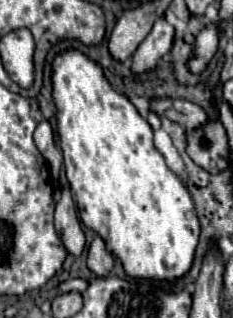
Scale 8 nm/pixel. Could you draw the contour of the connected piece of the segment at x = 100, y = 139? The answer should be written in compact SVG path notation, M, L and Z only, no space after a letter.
M67 50L53 60L53 98L57 106L57 126L67 180L73 190L81 222L105 240L107 250L123 264L127 276L167 282L183 278L193 266L199 240L199 220L187 188L155 150L153 130L147 120L141 118L129 98L109 86L101 66L77 50Z

